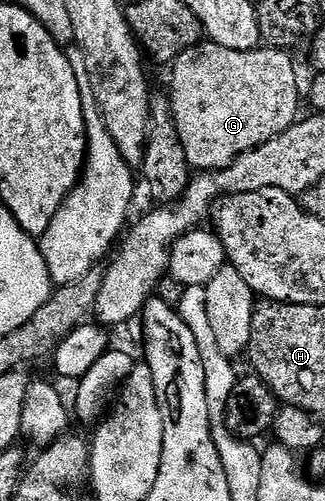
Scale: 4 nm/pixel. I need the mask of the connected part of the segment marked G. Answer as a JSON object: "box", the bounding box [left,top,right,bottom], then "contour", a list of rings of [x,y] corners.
{"box":[168,40,299,171],"contour":[[[206,40],[188,48],[173,62],[168,91],[170,110],[174,114],[180,144],[184,144],[184,156],[188,156],[195,171],[222,170],[244,152],[280,136],[294,125],[299,117],[298,74],[290,56],[277,48],[234,52],[232,48],[220,48],[215,42]]]}

